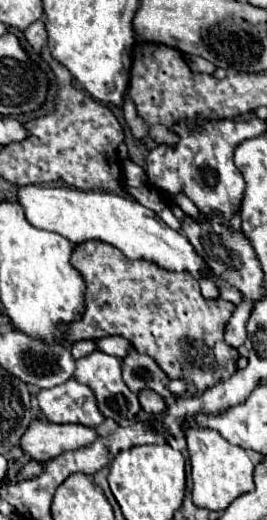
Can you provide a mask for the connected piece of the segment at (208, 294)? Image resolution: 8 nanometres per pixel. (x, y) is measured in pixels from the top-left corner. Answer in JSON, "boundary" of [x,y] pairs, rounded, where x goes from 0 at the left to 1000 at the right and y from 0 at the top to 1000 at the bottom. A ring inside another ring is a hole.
{"boundary":[[[745,531],[745,550],[753,550],[753,562],[768,573],[813,573],[820,569],[813,550],[783,531]]]}

